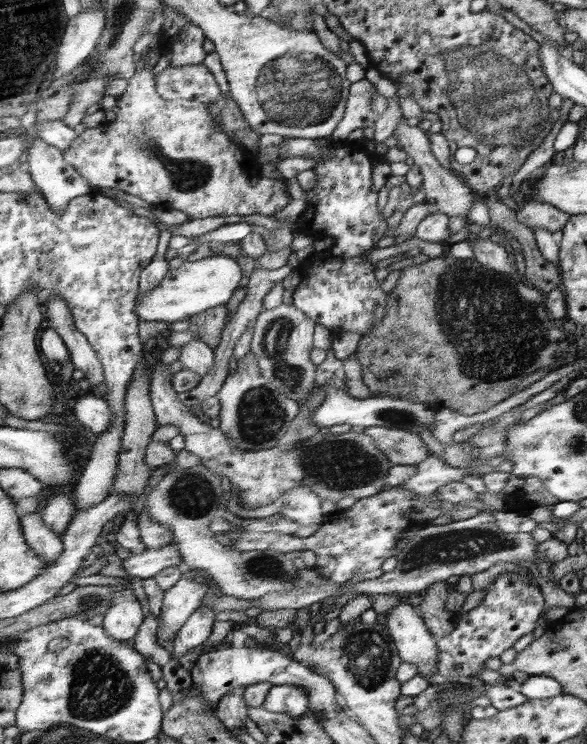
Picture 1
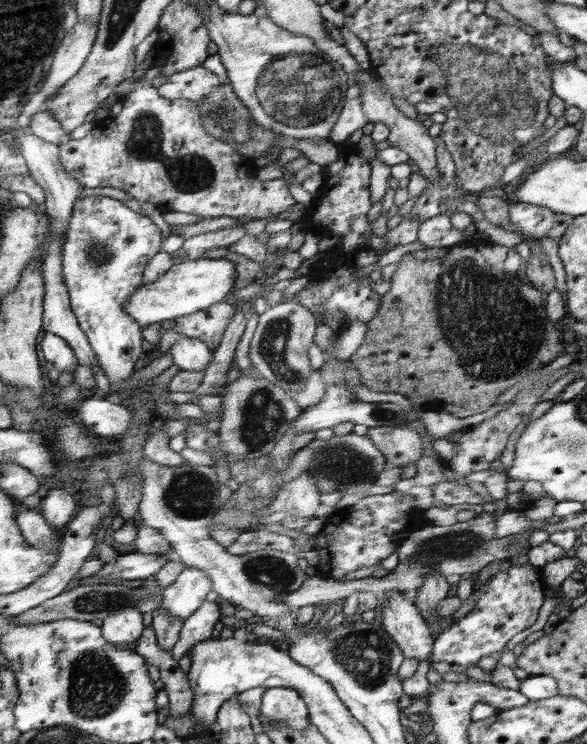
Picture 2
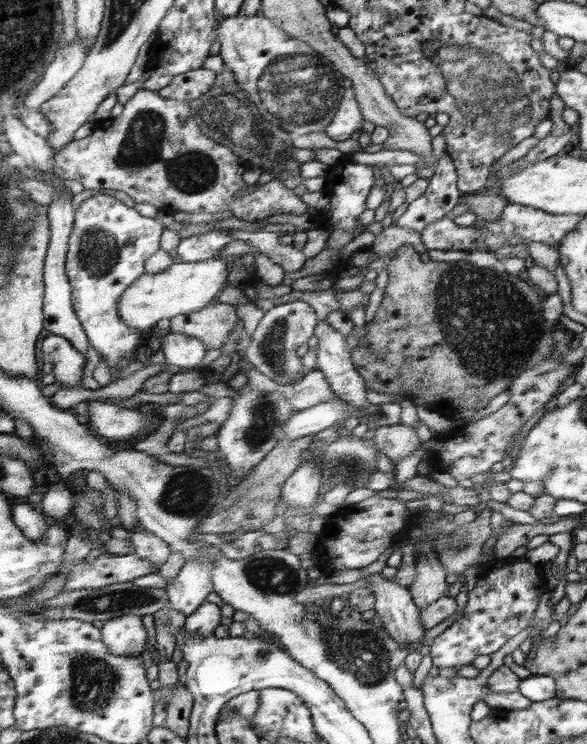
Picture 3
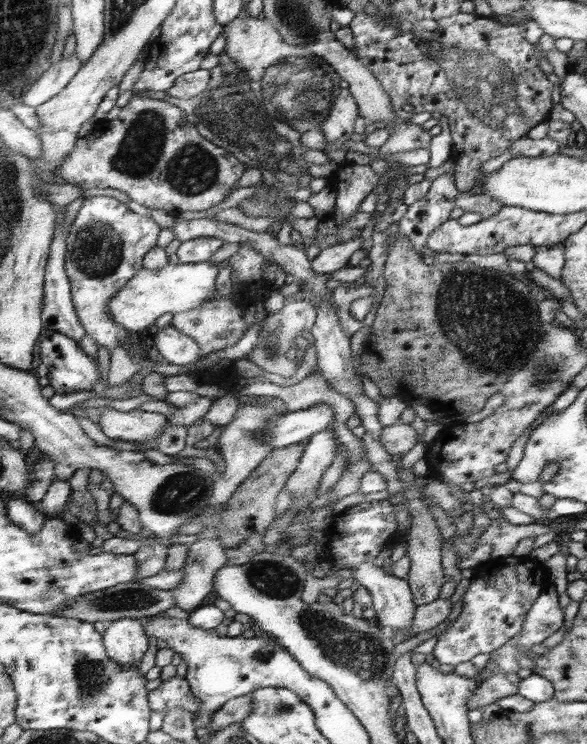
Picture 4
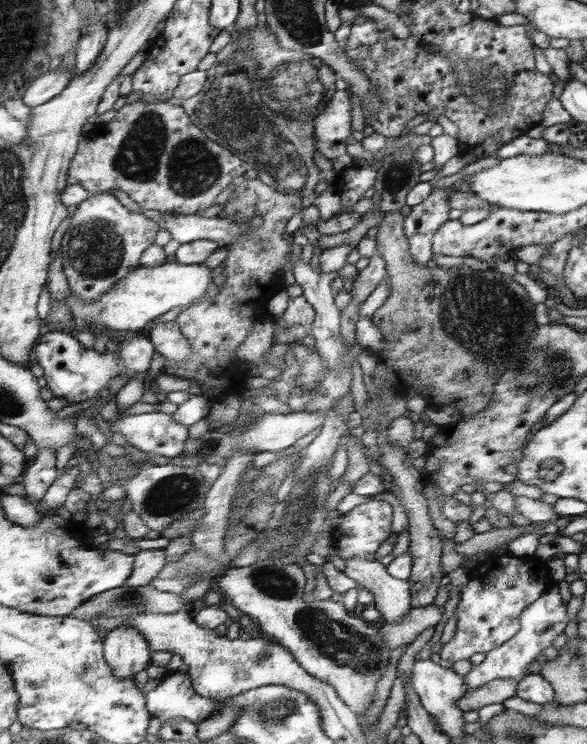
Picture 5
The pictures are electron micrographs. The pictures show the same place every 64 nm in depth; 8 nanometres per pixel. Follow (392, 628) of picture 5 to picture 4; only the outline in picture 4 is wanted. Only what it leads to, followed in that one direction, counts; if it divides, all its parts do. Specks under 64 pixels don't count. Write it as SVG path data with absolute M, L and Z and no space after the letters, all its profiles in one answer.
M438 598L430 604L423 604L415 611L414 622L411 623L411 630L407 630L407 636L415 637L426 630L436 628L442 624L452 611L450 598Z

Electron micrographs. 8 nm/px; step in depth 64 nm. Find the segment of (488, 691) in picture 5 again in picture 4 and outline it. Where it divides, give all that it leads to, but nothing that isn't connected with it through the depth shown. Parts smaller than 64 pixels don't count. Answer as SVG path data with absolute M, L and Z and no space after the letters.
M498 672L479 684L479 689L471 695L468 707L476 710L476 708L488 706L488 704L494 704L502 698L513 696L518 693L520 681L518 674Z

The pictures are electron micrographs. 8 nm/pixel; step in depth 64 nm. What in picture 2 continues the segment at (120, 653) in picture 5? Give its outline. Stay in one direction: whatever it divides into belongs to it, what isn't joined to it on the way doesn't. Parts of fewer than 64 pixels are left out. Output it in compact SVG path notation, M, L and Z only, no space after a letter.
M123 607L103 620L102 634L108 642L123 650L136 651L137 641L144 633L143 615L135 608Z

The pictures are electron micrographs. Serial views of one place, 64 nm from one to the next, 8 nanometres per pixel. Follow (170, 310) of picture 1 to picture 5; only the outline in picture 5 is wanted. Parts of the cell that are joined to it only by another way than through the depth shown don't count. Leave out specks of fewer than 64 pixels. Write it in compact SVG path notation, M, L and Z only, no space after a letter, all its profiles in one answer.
M177 261L166 262L154 268L142 266L136 269L102 297L82 301L78 295L70 292L70 295L66 295L66 302L72 316L80 318L83 322L108 326L111 330L130 329L136 332L141 331L148 322L155 321L157 316L170 312L172 308L192 304L192 300L200 298L206 292L208 284L210 284L210 269L206 266L184 265Z

